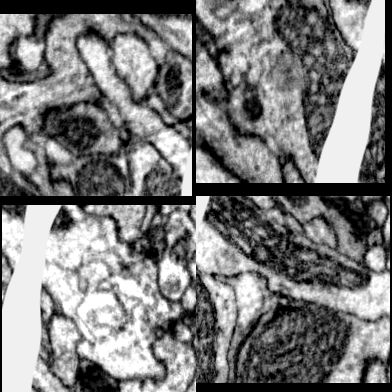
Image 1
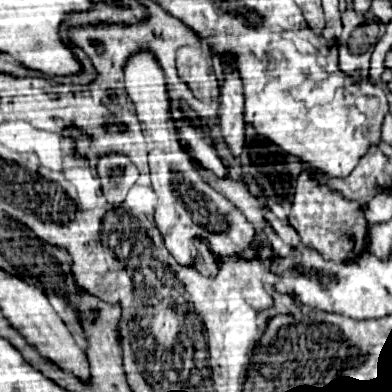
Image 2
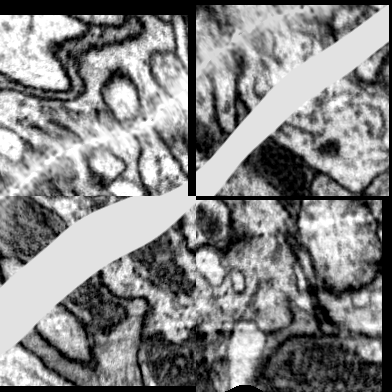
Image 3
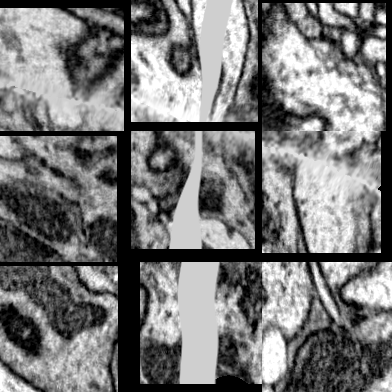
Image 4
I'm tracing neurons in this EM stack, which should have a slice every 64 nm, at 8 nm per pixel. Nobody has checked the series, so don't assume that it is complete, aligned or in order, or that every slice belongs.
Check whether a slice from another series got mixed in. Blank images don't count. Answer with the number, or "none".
none

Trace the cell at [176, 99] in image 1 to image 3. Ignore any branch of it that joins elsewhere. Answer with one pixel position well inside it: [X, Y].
[170, 73]

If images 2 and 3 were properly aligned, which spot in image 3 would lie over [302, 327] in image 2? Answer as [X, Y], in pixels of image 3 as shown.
[313, 344]

